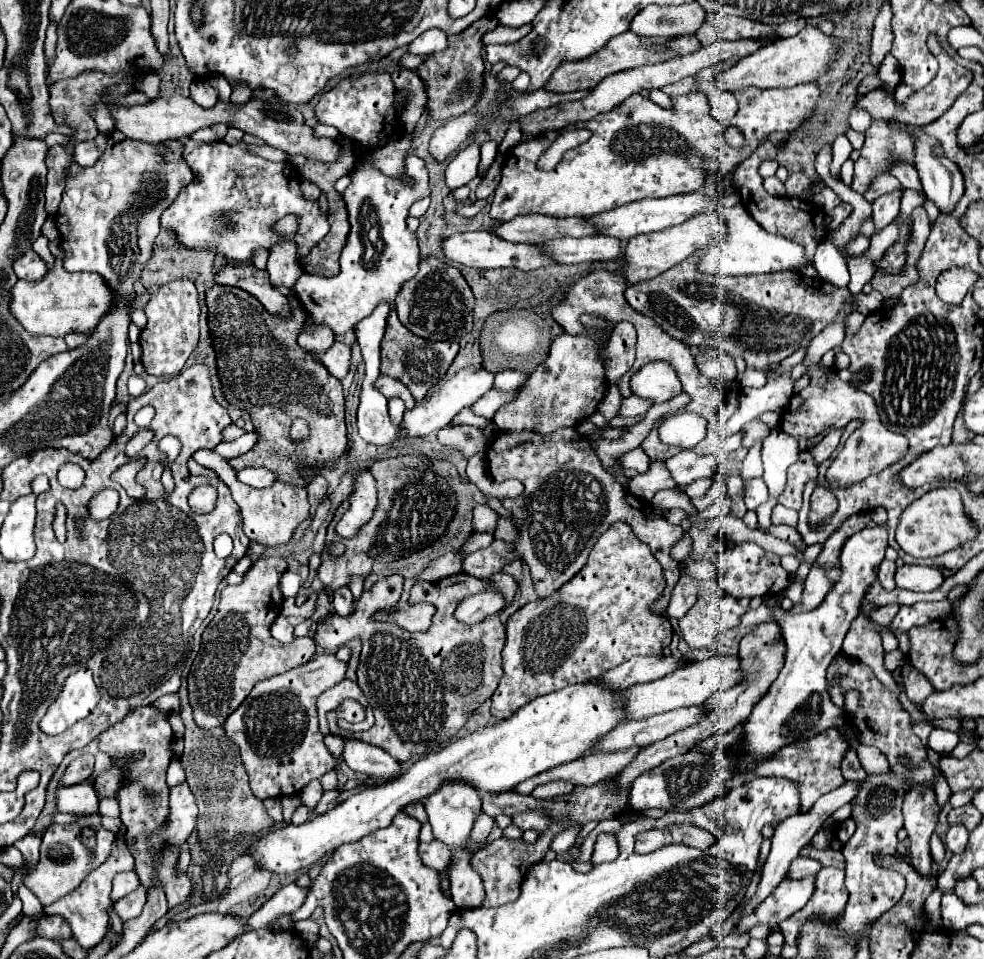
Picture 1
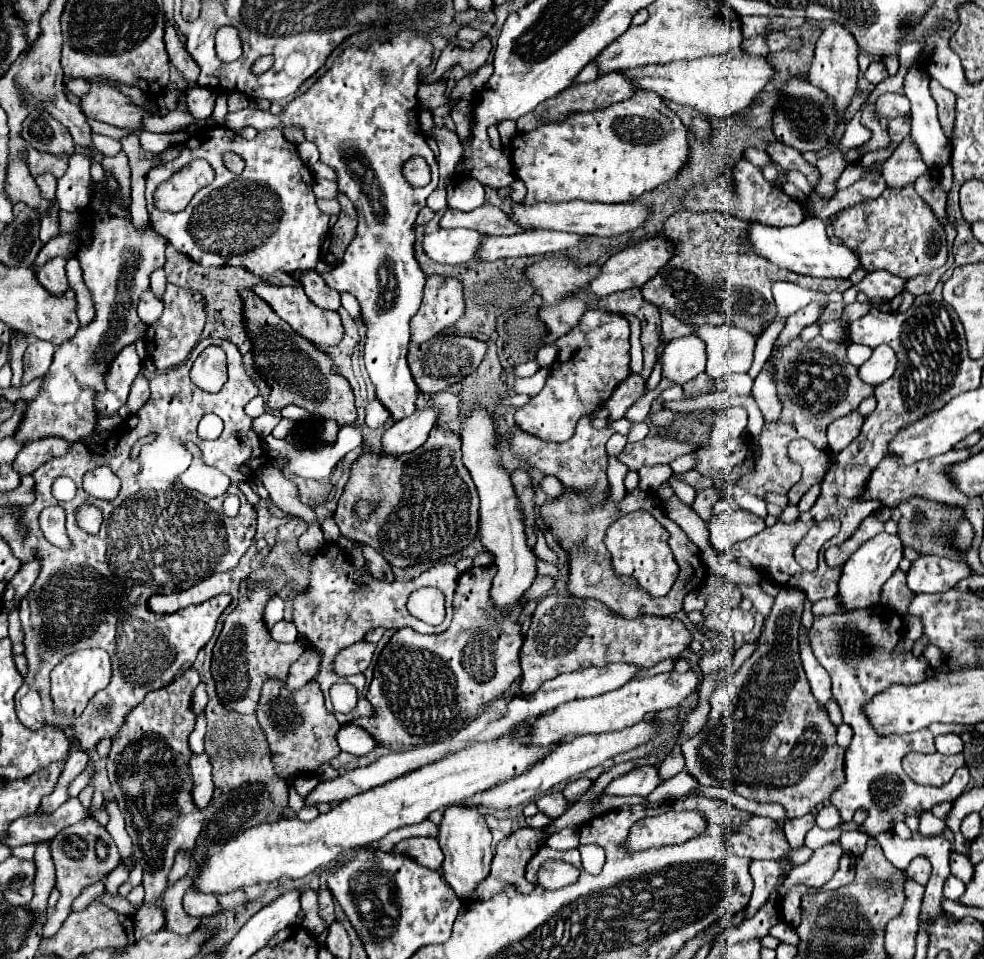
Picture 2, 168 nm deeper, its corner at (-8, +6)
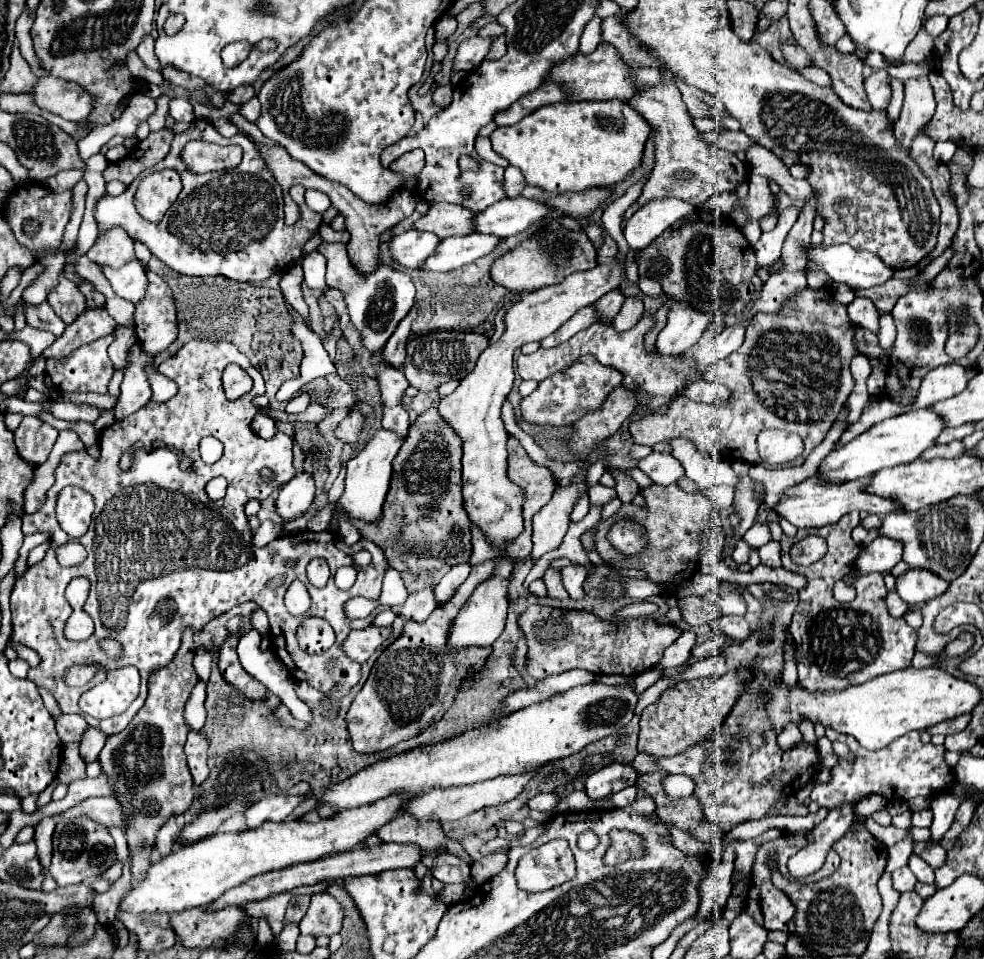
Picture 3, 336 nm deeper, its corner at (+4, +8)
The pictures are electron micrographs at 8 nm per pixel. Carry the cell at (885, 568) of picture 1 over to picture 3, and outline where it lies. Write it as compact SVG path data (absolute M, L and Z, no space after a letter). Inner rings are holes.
M888 591L888 595L886 595L886 607L888 607L888 611L892 613L892 617L902 617L906 611L908 611L908 603L904 603L900 597L898 597L898 593L896 591Z

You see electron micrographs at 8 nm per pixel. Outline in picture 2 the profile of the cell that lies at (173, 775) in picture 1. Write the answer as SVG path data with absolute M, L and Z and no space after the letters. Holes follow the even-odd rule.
M204 711L198 715L196 719L196 727L190 733L190 749L194 753L202 753L204 751L204 733L206 733L206 715Z

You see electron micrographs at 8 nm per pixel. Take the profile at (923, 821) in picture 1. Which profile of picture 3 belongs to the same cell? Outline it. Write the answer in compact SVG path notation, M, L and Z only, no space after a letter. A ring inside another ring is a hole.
M908 866L902 867L898 871L892 873L892 881L894 881L894 889L898 889L900 893L904 893L902 889L906 891L914 890L917 879Z

